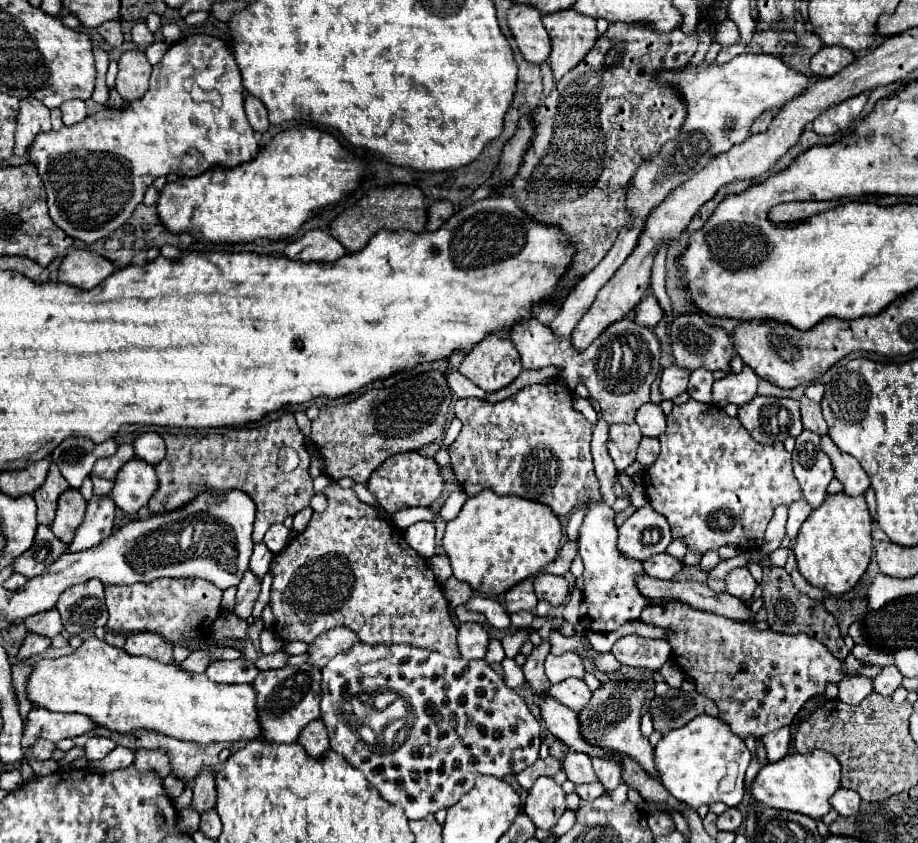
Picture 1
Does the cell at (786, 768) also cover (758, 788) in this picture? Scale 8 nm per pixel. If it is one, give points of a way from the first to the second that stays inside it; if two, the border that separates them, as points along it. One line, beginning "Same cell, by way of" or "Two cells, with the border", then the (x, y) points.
Same cell, by way of (757, 787)

